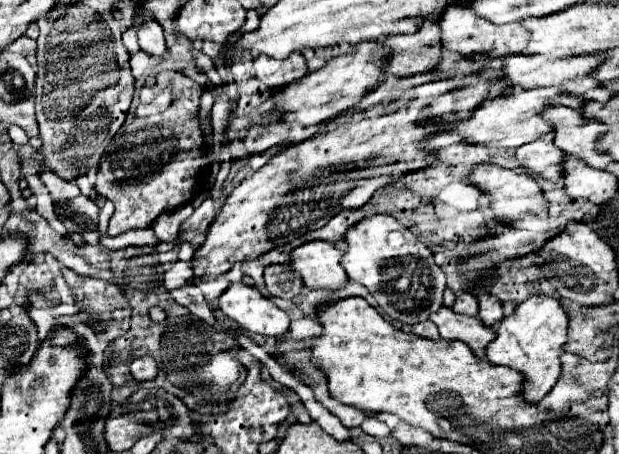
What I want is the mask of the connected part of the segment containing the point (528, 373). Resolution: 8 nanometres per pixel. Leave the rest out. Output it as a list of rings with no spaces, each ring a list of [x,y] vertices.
[[[533,295],[519,303],[515,313],[505,317],[499,325],[497,339],[487,347],[487,359],[495,365],[517,369],[525,375],[525,399],[541,401],[557,383],[561,375],[561,353],[567,343],[569,317],[563,305],[549,295]]]

